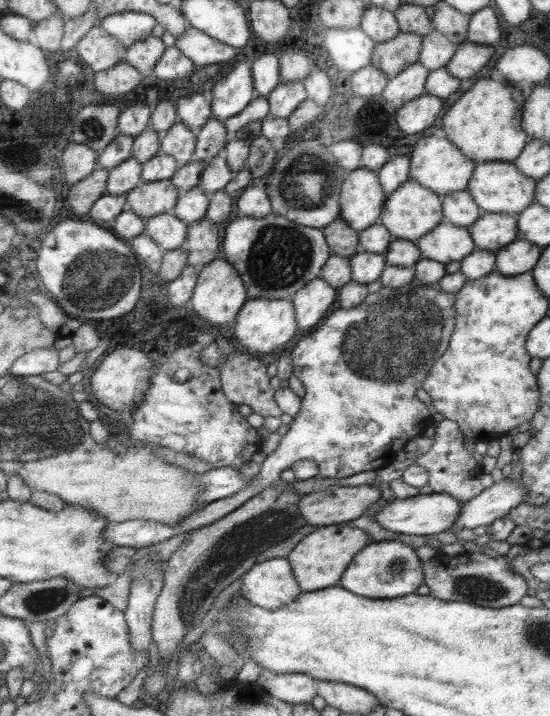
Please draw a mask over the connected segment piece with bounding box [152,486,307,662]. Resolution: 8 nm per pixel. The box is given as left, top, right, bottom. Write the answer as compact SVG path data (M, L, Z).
M274 486L266 487L225 517L196 529L172 553L166 562L164 584L155 604L152 621L153 640L164 661L170 661L184 636L198 626L212 608L216 596L248 572L257 562L259 554L307 525L299 509L300 499L298 492L283 493Z

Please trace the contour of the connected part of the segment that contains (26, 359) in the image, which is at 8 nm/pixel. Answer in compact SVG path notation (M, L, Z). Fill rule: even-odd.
M56 346L31 350L14 361L9 374L14 377L40 376L43 372L56 370L60 364L58 352Z

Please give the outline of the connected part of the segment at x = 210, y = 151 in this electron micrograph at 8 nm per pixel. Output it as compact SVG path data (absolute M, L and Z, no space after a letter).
M214 117L207 120L197 135L194 159L208 162L216 156L227 143L227 128L224 123Z

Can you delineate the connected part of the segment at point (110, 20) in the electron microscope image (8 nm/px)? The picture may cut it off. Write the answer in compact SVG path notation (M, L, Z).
M122 11L105 16L99 22L108 34L114 35L123 46L132 46L135 42L152 35L152 28L157 20L151 14Z

